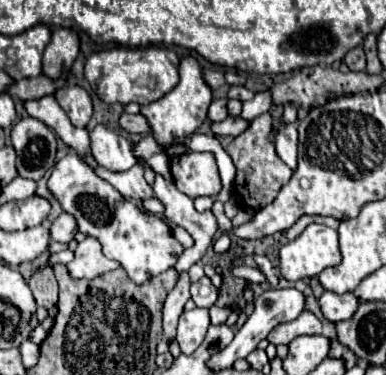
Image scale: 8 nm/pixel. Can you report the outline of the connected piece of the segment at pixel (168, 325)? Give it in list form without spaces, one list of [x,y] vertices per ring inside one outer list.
[[[183,271],[179,275],[179,281],[175,285],[175,289],[169,291],[167,299],[165,299],[165,307],[163,307],[163,335],[165,341],[171,343],[175,339],[175,331],[177,331],[177,321],[183,313],[183,305],[191,299],[189,295],[189,275],[188,272]]]

